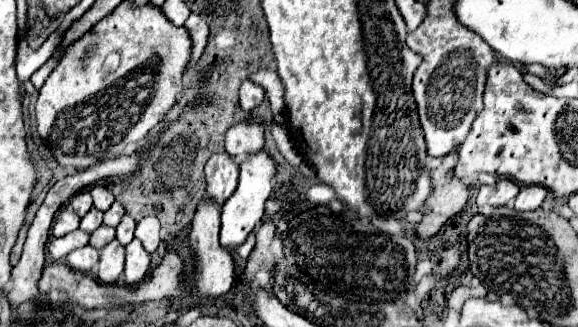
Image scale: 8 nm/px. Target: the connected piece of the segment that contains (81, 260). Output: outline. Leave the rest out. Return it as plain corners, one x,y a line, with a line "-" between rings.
85,246
85,248
77,248
73,250
69,256
67,256
67,264
73,268
73,270
79,270
79,272
85,272
89,274
99,262
99,252
91,246

